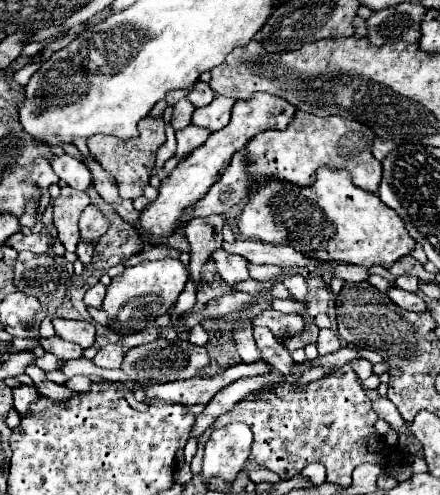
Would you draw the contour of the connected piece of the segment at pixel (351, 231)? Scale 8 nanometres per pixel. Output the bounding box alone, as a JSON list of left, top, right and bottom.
[238,167,416,267]

